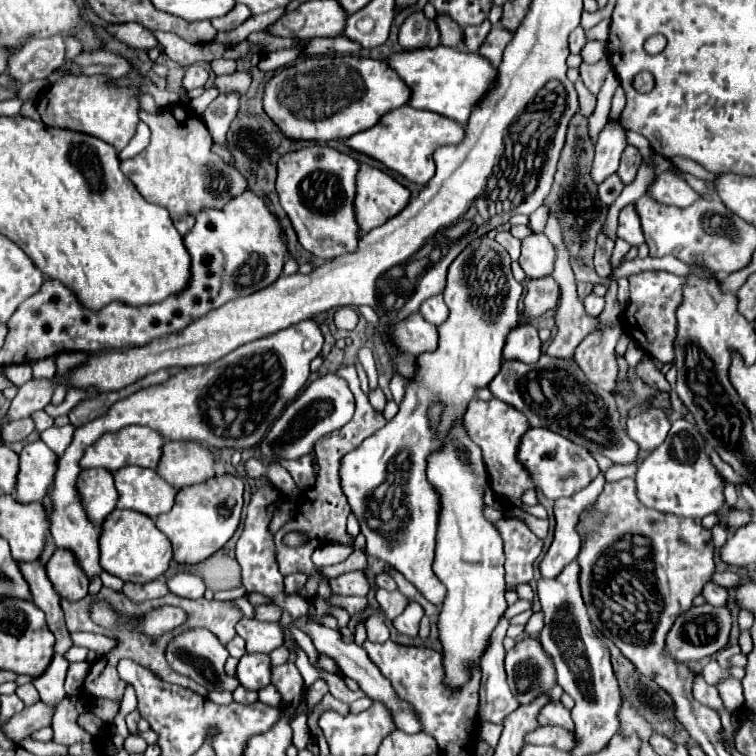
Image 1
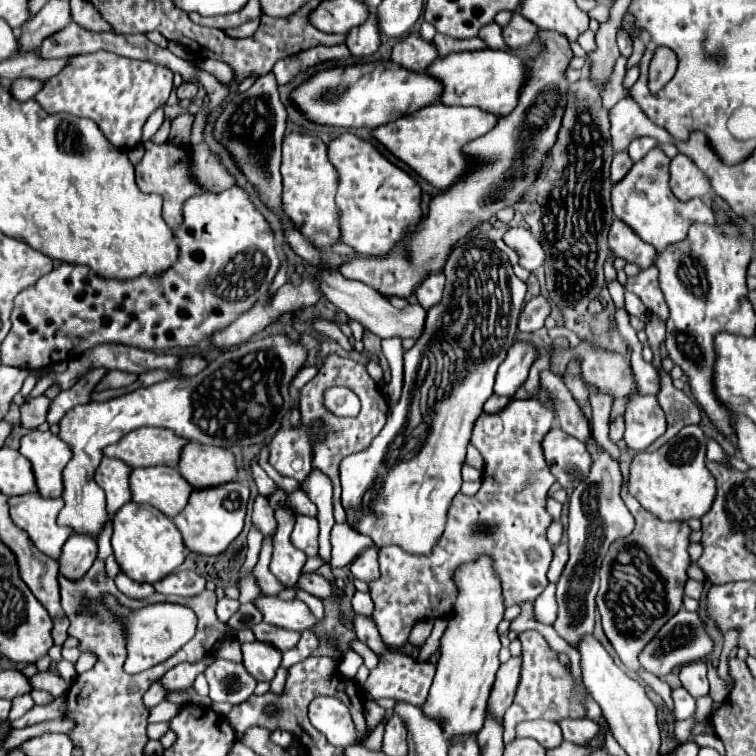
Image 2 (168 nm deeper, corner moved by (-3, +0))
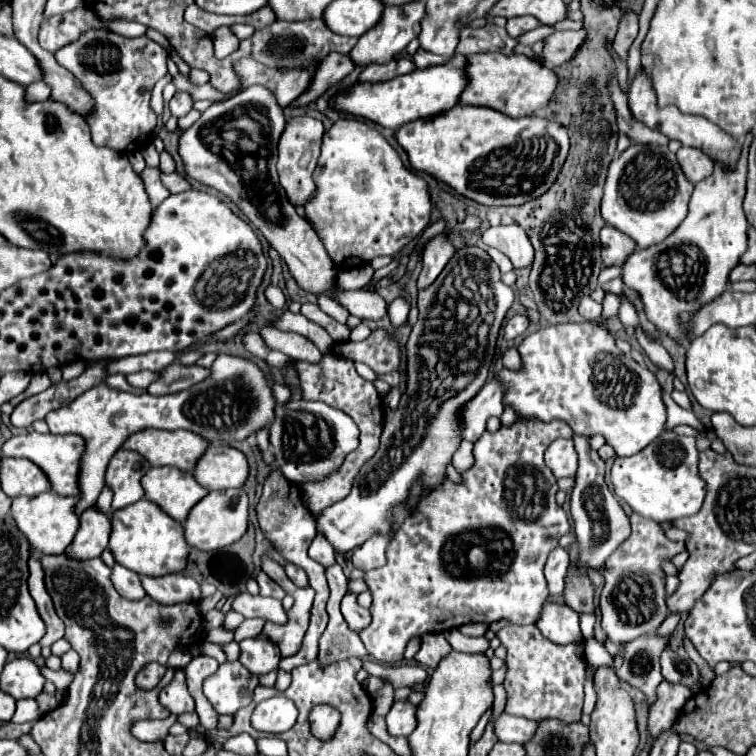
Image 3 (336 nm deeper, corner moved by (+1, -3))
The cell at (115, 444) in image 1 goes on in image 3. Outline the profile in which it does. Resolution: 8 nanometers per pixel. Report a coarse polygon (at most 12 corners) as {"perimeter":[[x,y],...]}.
{"perimeter":[[143,429],[123,447],[153,467],[193,471],[209,443],[187,429]]}

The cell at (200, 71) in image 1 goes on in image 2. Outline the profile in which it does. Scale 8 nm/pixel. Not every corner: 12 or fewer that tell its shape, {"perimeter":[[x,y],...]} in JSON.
{"perimeter":[[183,82],[177,88],[179,100],[195,98],[199,84]]}

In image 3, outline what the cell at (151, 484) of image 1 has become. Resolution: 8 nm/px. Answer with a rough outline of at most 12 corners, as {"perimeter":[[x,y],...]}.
{"perimeter":[[153,467],[145,497],[175,521],[209,493],[193,473]]}

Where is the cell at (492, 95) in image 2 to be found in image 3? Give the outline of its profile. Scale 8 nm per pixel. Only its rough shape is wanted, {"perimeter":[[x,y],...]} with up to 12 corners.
{"perimeter":[[471,55],[459,103],[545,109],[559,77],[527,55]]}

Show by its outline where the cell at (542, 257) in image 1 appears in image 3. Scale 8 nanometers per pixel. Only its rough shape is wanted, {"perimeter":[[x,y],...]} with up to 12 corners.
{"perimeter":[[517,225],[483,231],[483,243],[505,253],[515,269],[533,263],[533,245]]}

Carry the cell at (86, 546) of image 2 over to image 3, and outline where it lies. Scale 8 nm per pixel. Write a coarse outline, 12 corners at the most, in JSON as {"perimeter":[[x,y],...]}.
{"perimeter":[[97,505],[81,513],[67,553],[99,557],[107,549],[111,519]]}

